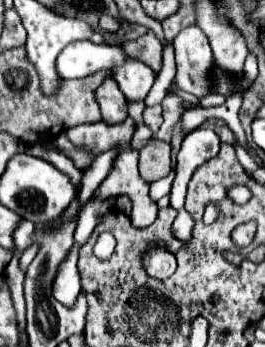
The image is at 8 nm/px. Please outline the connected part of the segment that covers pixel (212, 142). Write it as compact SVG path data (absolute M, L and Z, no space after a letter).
M196 129L188 133L182 141L182 149L178 151L176 163L176 179L170 191L170 207L176 211L184 209L188 181L192 179L194 171L204 165L208 159L216 157L220 151L220 139L212 129Z

